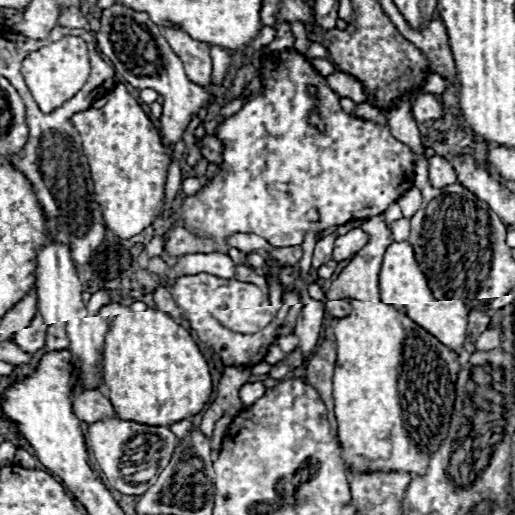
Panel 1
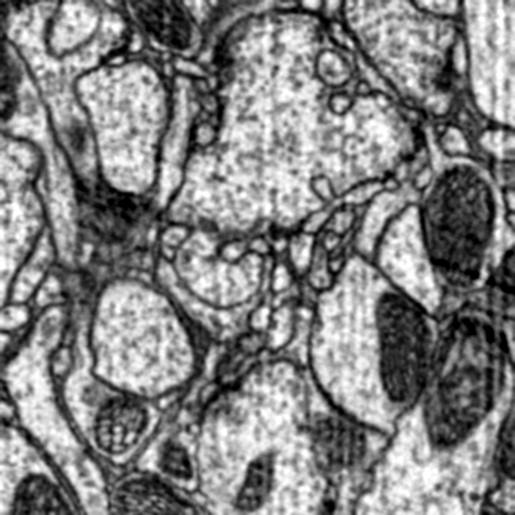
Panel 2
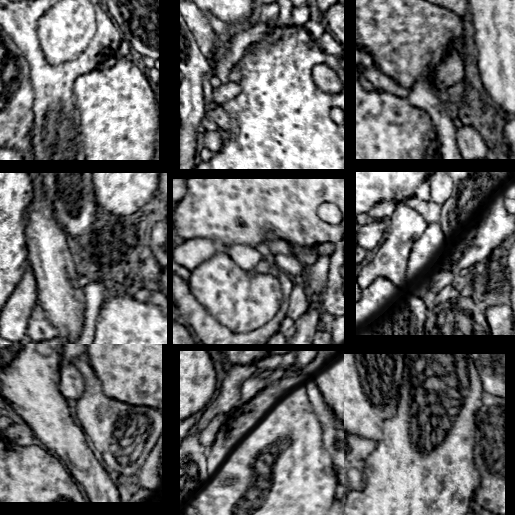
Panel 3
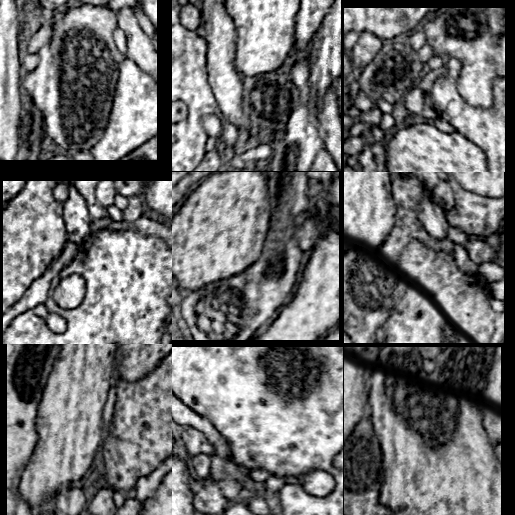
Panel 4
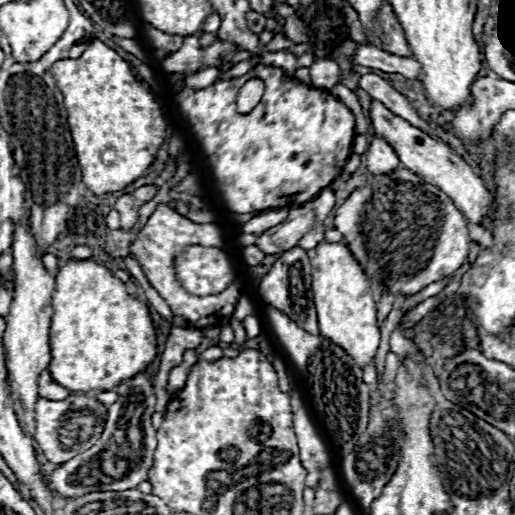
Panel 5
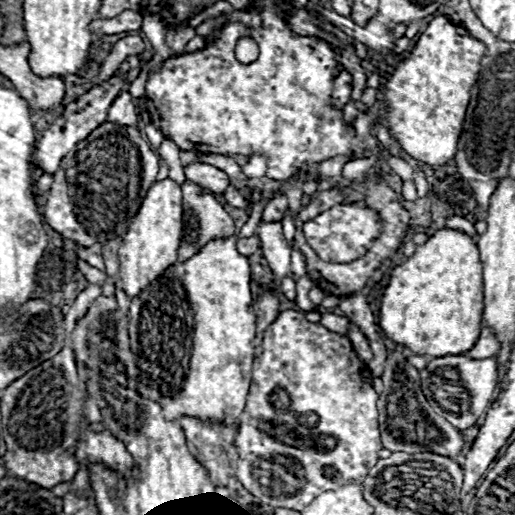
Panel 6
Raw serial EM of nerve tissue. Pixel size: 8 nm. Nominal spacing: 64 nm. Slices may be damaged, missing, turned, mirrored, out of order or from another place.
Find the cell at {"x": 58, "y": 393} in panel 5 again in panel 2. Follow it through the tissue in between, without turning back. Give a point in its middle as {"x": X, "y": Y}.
{"x": 61, "y": 360}

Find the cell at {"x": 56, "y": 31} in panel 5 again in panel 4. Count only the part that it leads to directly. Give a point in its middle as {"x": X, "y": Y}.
{"x": 462, "y": 32}

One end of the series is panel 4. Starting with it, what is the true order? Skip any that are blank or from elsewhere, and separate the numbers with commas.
4, 2, 3, 1, 6, 5

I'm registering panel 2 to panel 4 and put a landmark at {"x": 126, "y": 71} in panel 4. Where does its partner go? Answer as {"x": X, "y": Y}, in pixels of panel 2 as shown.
{"x": 417, "y": 212}

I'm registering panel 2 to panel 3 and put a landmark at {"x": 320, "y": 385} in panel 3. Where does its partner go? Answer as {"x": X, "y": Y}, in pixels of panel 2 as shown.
{"x": 319, "y": 390}

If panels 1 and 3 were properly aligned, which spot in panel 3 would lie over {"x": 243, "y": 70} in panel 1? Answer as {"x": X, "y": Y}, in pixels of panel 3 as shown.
{"x": 248, "y": 50}

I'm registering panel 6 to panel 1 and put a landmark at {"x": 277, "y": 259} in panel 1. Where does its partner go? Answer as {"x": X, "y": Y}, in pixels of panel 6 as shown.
{"x": 286, "y": 191}

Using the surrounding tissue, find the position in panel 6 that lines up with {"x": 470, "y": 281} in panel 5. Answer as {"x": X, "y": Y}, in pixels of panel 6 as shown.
{"x": 35, "y": 239}

